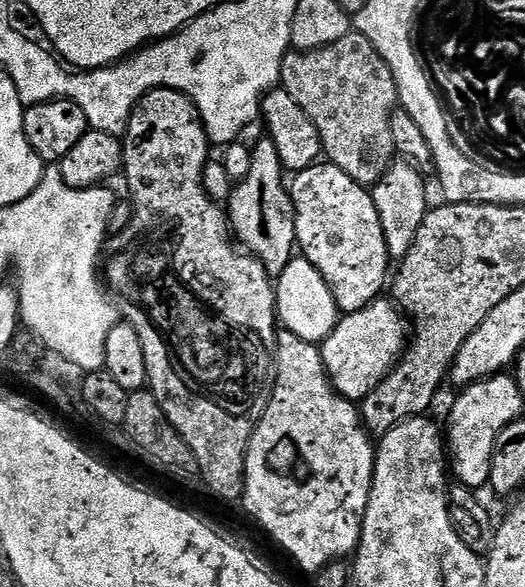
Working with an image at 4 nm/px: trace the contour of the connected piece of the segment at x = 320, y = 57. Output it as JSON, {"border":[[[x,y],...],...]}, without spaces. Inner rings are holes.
{"border":[[[349,32],[342,40],[334,40],[334,44],[317,50],[293,49],[284,55],[279,85],[294,96],[294,104],[318,128],[327,161],[342,168],[359,186],[375,186],[396,154],[390,120],[398,101],[390,68],[370,40],[360,33]]]}

